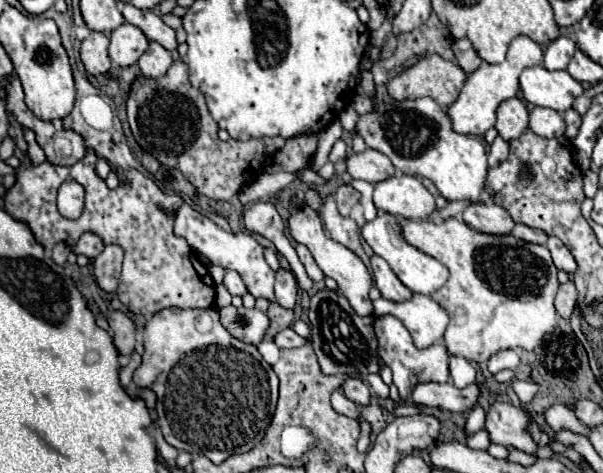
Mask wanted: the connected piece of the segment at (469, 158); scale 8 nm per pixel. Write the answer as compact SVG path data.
M431 98L383 104L381 114L371 110L359 116L355 134L359 134L369 148L385 154L403 174L429 178L445 200L479 202L487 176L485 146L475 136L453 132L445 110Z

